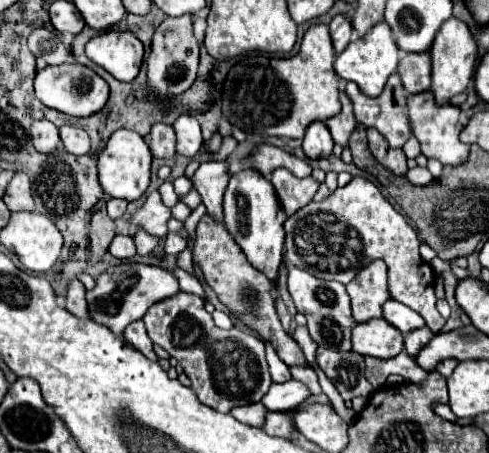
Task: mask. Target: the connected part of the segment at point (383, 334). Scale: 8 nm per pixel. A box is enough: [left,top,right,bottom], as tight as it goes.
[351,319,403,359]

